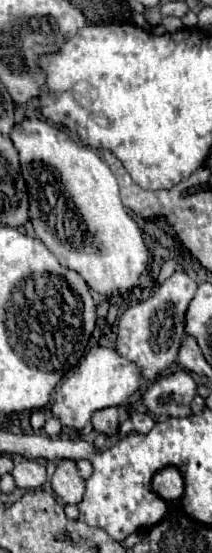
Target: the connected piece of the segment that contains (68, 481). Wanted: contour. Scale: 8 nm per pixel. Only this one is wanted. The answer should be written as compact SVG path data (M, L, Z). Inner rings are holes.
M63 460L51 480L51 486L55 494L65 502L65 504L79 504L83 500L85 492L85 482L77 474L77 466L73 460Z

